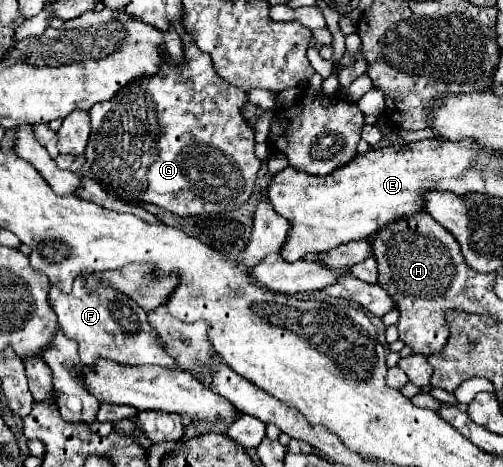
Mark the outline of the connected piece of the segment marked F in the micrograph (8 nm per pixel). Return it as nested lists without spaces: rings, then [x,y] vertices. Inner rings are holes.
[[[79,274],[73,282],[73,290],[63,294],[61,288],[51,284],[49,302],[53,312],[57,314],[61,332],[79,344],[79,358],[83,364],[93,364],[95,356],[111,358],[125,364],[159,364],[171,368],[175,362],[171,356],[155,344],[155,336],[151,336],[151,328],[147,328],[147,312],[135,304],[129,296],[115,292],[105,282],[99,284],[93,292],[85,288],[85,274]],[[117,316],[117,318],[115,318]]]

